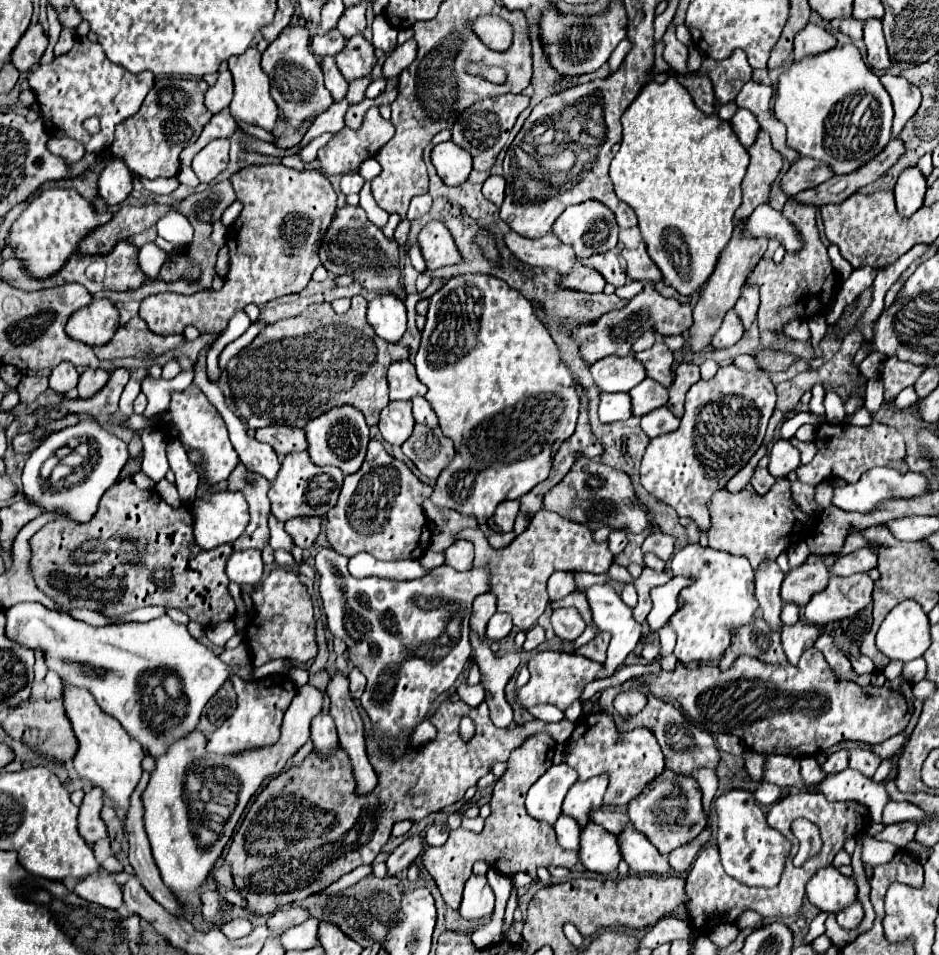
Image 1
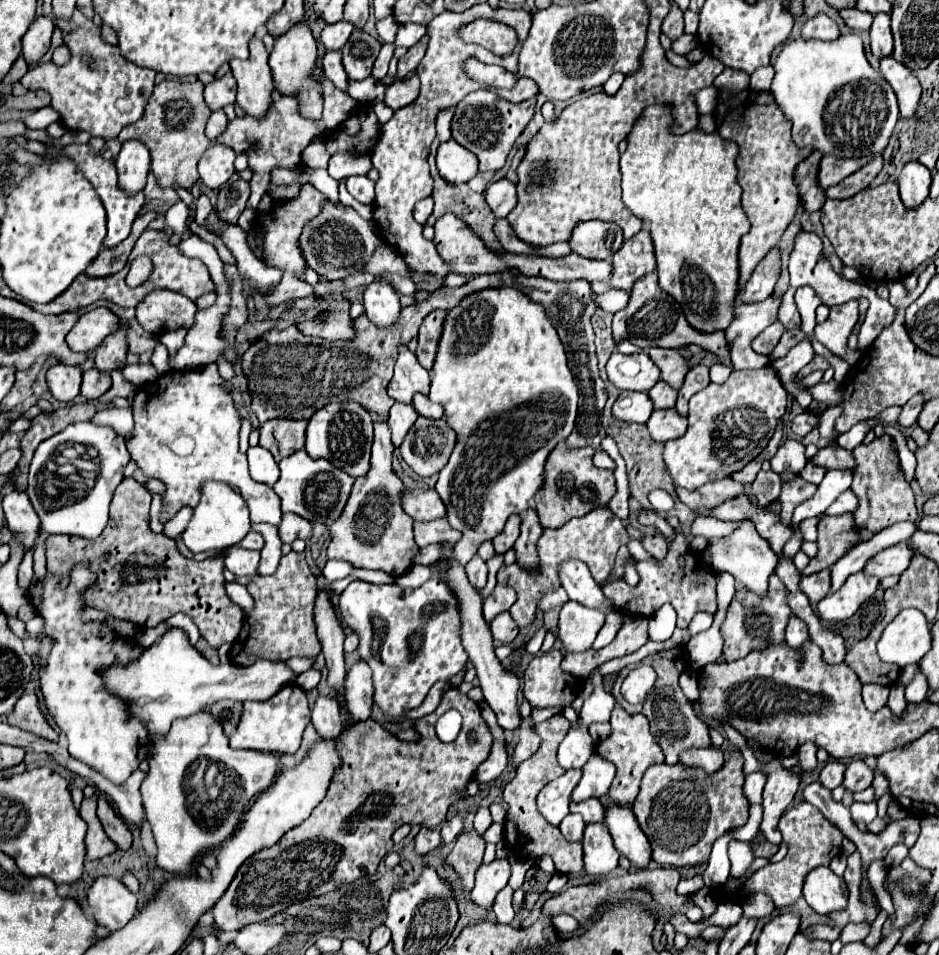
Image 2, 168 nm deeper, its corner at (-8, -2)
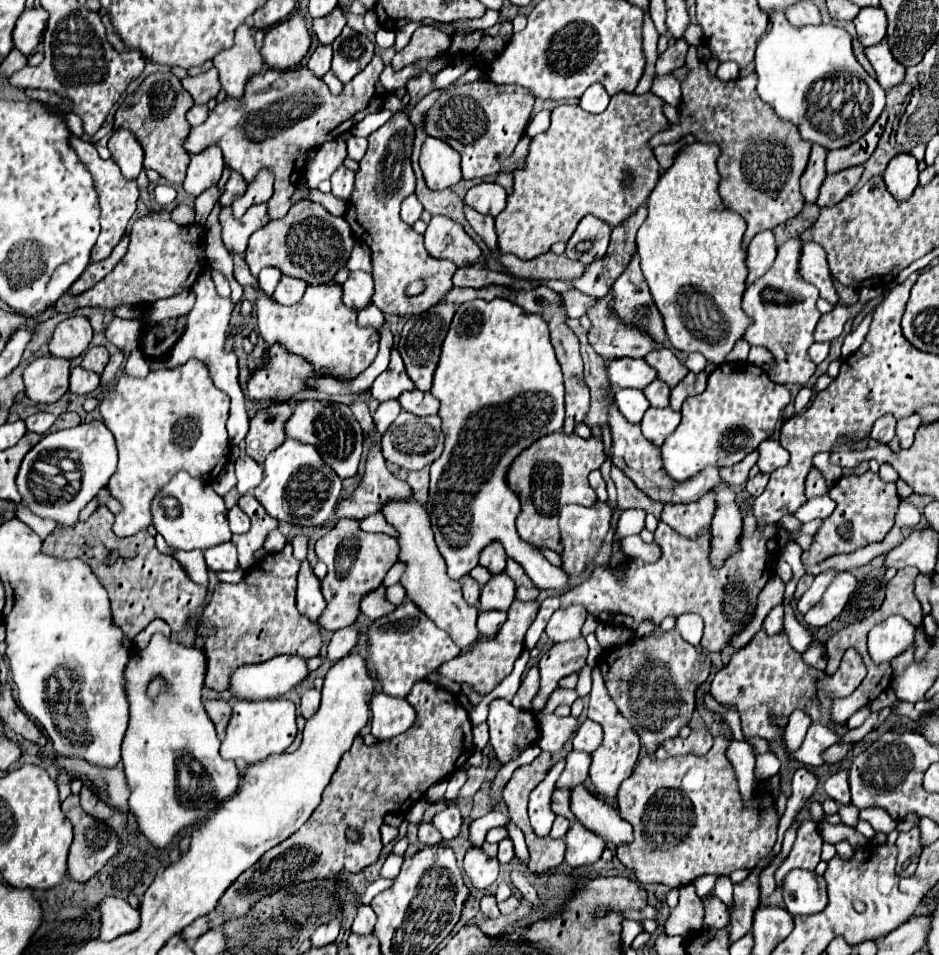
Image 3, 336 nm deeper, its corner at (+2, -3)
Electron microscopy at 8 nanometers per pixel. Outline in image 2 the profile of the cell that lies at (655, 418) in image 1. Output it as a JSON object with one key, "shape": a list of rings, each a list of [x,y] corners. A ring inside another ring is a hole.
{"shape":[[[658,409],[652,413],[646,425],[654,441],[666,443],[666,441],[682,437],[686,433],[688,421],[676,409]]]}

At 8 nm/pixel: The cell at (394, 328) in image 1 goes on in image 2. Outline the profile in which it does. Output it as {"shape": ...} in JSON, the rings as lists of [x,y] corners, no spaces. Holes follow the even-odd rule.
{"shape":[[[376,277],[376,281],[364,289],[364,311],[374,325],[390,327],[400,315],[400,301],[396,291]]]}

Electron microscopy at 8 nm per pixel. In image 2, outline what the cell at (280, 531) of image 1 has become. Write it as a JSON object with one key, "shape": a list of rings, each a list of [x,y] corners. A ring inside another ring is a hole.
{"shape":[[[210,363],[182,373],[164,373],[154,383],[140,387],[132,399],[134,429],[126,435],[126,449],[130,459],[148,479],[158,479],[166,485],[166,491],[160,495],[160,523],[170,521],[182,507],[196,505],[204,481],[236,485],[248,505],[250,521],[254,523],[278,525],[282,519],[278,495],[272,487],[252,481],[246,455],[238,451],[242,415],[222,383],[224,379],[218,373],[218,365]],[[182,437],[192,437],[194,441],[190,455],[176,455],[172,451],[172,445]]]}

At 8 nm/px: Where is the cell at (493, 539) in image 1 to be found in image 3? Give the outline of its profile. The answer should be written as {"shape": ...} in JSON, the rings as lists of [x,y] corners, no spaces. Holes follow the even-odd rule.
{"shape":[[[404,600],[394,612],[368,626],[368,668],[382,684],[382,692],[394,698],[406,698],[416,682],[458,654],[460,648],[412,600]]]}

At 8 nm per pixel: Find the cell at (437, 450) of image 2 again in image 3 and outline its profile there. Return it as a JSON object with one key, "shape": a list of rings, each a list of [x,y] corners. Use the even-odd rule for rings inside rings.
{"shape":[[[400,412],[400,416],[396,418],[396,422],[386,430],[386,434],[382,436],[382,454],[388,462],[410,470],[410,472],[418,472],[424,466],[432,464],[440,454],[442,454],[442,430],[440,430],[440,416],[426,416],[426,418],[418,418],[410,412]]]}

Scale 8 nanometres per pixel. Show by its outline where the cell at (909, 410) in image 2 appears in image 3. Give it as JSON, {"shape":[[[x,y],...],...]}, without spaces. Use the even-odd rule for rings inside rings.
{"shape":[[[884,414],[880,420],[874,422],[870,436],[874,440],[880,440],[880,442],[888,444],[896,436],[896,418],[892,414]]]}

